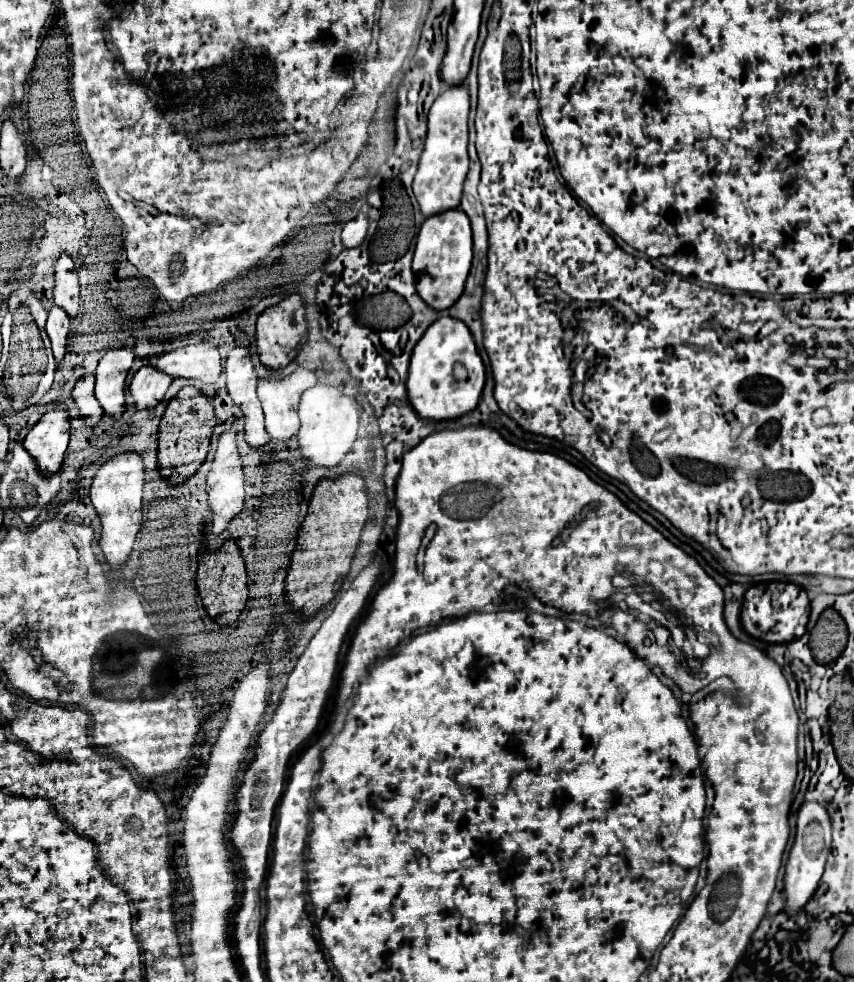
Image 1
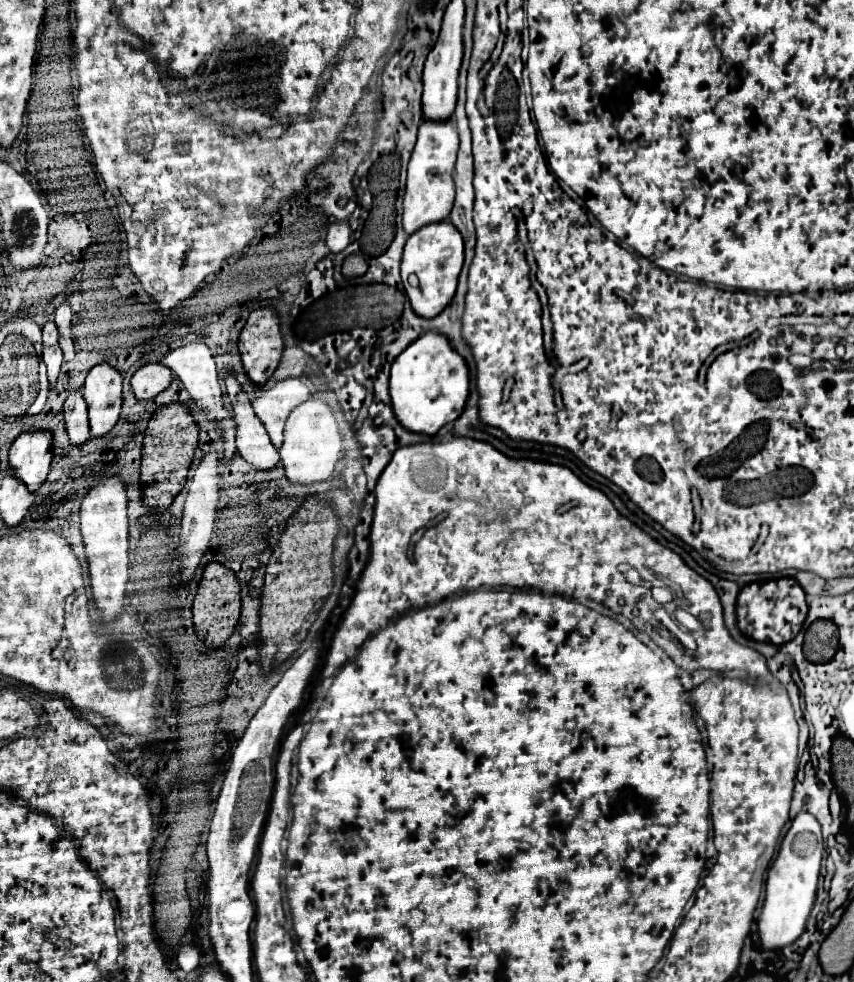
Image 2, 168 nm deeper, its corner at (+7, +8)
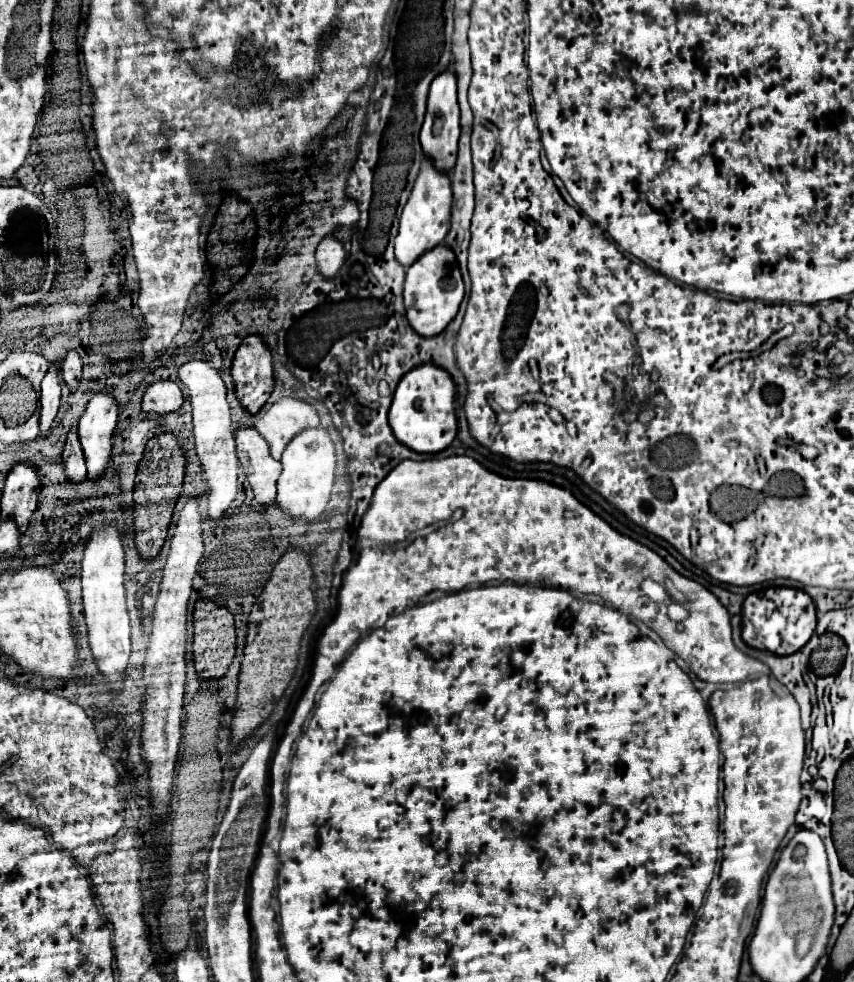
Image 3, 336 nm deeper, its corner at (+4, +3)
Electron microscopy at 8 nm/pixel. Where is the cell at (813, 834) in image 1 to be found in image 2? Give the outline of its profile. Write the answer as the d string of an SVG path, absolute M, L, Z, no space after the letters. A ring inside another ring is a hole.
M805 810L799 812L793 818L793 824L785 834L779 854L773 860L767 874L765 904L757 920L761 946L765 950L779 950L787 944L793 944L803 934L805 922L809 918L817 894L817 876L819 876L823 852L825 852L825 844L821 838L821 824L813 814Z

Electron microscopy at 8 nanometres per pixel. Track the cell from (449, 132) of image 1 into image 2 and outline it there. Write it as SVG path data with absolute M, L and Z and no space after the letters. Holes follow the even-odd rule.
M453 118L421 122L417 144L413 148L407 168L407 186L403 196L403 228L407 234L413 234L417 228L425 224L447 220L455 200L453 170L457 150L459 150L459 132Z

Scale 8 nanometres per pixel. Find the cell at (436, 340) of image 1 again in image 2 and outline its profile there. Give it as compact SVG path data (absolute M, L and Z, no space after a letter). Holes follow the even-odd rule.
M425 332L391 364L391 404L397 420L413 432L437 434L441 426L461 416L469 398L469 368L441 332Z

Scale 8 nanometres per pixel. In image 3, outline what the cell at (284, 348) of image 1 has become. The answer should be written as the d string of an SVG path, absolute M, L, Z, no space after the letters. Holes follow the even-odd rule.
M248 335L232 361L232 379L242 407L256 415L268 401L274 385L272 357L258 335Z

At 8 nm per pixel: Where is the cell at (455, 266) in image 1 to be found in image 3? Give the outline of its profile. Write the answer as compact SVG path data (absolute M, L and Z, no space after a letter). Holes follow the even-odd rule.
M446 245L430 249L412 265L412 269L406 271L406 283L404 283L406 317L410 327L422 337L440 335L446 329L446 325L456 317L462 297L464 297L464 281L456 257L452 251L446 249Z

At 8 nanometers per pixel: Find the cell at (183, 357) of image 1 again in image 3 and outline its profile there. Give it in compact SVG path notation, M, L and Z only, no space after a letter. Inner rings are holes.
M188 361L180 367L178 373L180 381L188 387L192 413L194 413L194 445L196 455L200 459L204 479L206 479L206 493L208 493L208 519L218 523L230 509L236 491L238 491L238 457L236 457L236 441L232 433L230 421L230 407L226 401L226 387L220 379L218 371L208 361Z

